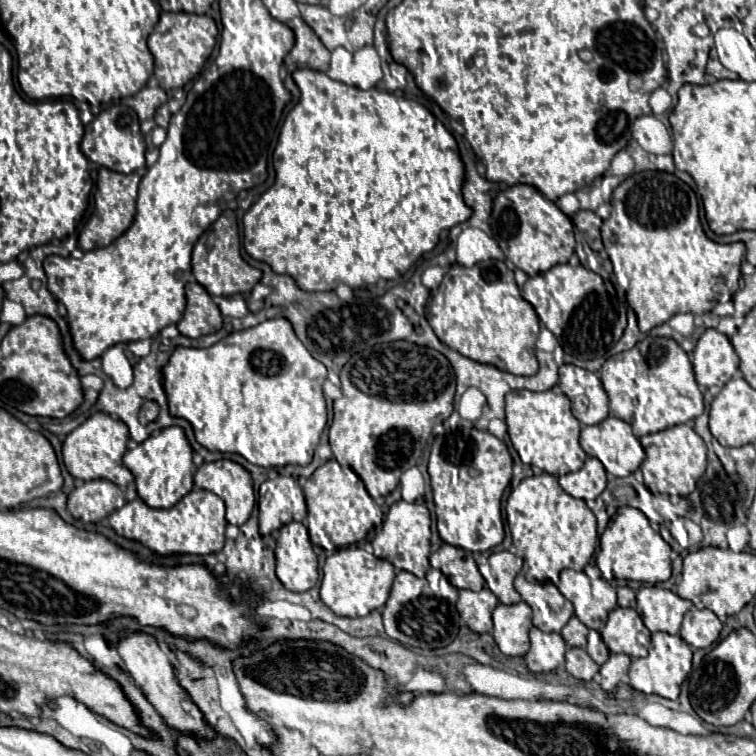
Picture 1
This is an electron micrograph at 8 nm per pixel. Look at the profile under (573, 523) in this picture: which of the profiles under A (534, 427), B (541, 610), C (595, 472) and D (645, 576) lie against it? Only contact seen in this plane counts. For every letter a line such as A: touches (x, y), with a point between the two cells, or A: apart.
A: touches (550, 473)
B: touches (537, 581)
C: touches (568, 493)
D: touches (596, 549)

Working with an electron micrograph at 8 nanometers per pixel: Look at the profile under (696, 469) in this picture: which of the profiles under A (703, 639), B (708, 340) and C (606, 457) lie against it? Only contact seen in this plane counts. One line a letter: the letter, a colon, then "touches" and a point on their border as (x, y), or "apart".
A: apart
B: apart
C: touches (642, 449)

